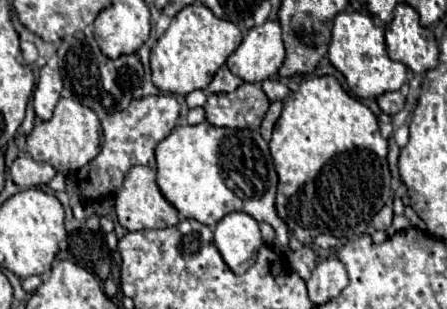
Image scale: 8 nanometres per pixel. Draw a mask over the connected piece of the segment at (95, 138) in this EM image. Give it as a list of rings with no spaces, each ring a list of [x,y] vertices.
[[[61,97],[53,117],[49,121],[35,123],[35,129],[27,137],[27,153],[31,153],[35,161],[49,163],[59,173],[69,175],[69,173],[75,173],[79,167],[85,167],[91,159],[95,159],[95,155],[99,155],[101,131],[103,131],[101,121],[95,115],[95,111],[91,111],[89,107],[83,107],[79,101]]]

